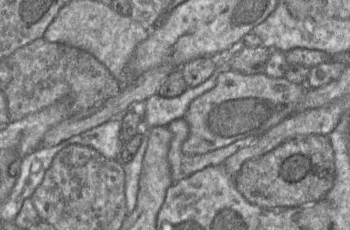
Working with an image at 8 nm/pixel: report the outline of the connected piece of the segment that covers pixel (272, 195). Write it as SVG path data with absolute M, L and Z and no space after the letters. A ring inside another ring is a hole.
M322 134L288 140L263 156L246 161L234 176L235 186L242 196L264 210L315 203L326 196L334 181L334 151L328 137Z

